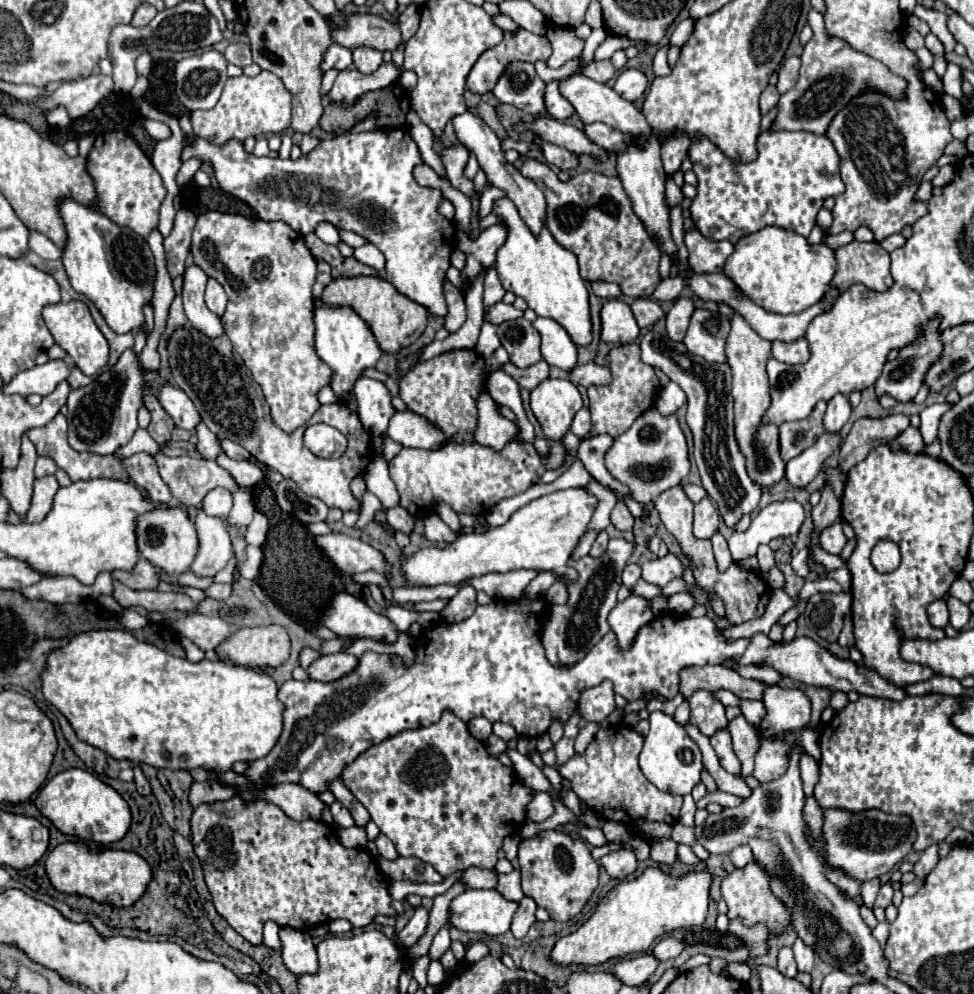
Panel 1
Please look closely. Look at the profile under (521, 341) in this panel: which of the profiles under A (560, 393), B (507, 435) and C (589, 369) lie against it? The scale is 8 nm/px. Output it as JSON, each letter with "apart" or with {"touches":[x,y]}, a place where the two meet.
{"A":"apart","B":"apart","C":"apart"}

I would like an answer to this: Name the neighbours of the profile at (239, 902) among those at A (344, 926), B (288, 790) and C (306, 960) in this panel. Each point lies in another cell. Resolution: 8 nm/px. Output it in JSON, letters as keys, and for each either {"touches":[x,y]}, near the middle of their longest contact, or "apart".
{"A":{"touches":[344,919]},"B":{"touches":[284,812]},"C":{"touches":[295,928]}}

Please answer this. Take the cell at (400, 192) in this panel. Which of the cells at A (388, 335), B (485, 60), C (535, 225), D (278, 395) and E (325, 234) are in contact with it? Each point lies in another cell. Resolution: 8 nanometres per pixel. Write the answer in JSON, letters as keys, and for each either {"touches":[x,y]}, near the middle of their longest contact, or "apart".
{"A":{"touches":[406,296]},"B":"apart","C":"apart","D":{"touches":[281,221]},"E":{"touches":[327,222]}}

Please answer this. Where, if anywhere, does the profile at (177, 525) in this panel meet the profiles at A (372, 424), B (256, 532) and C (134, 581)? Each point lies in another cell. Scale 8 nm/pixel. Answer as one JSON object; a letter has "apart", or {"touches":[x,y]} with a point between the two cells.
{"A":"apart","B":"apart","C":{"touches":[153,563]}}

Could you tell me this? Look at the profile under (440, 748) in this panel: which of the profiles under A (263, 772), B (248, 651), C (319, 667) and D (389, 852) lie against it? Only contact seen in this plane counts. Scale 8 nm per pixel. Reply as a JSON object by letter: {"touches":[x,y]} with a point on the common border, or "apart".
{"A":{"touches":[400,732]},"B":"apart","C":"apart","D":{"touches":[391,842]}}

